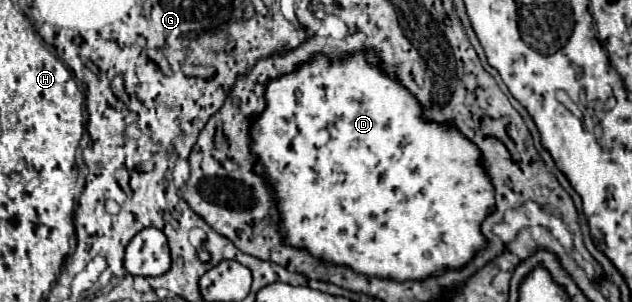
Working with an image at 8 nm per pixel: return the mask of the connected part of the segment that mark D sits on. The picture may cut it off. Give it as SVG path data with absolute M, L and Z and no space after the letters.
M354 51L330 59L328 55L320 53L314 55L308 63L296 67L296 71L288 75L280 75L268 81L264 91L266 107L260 115L252 117L250 135L252 135L252 153L256 155L256 173L264 175L272 187L272 195L276 195L276 207L280 207L280 231L284 231L284 243L288 247L306 249L312 257L334 263L346 265L360 275L394 279L394 281L424 281L432 275L442 275L448 269L462 269L478 251L486 247L486 237L480 231L482 221L494 211L494 187L488 179L486 167L482 163L480 149L470 139L464 139L458 127L450 123L432 123L424 119L424 109L416 103L416 97L392 79L384 69L376 67L380 59L374 51Z

